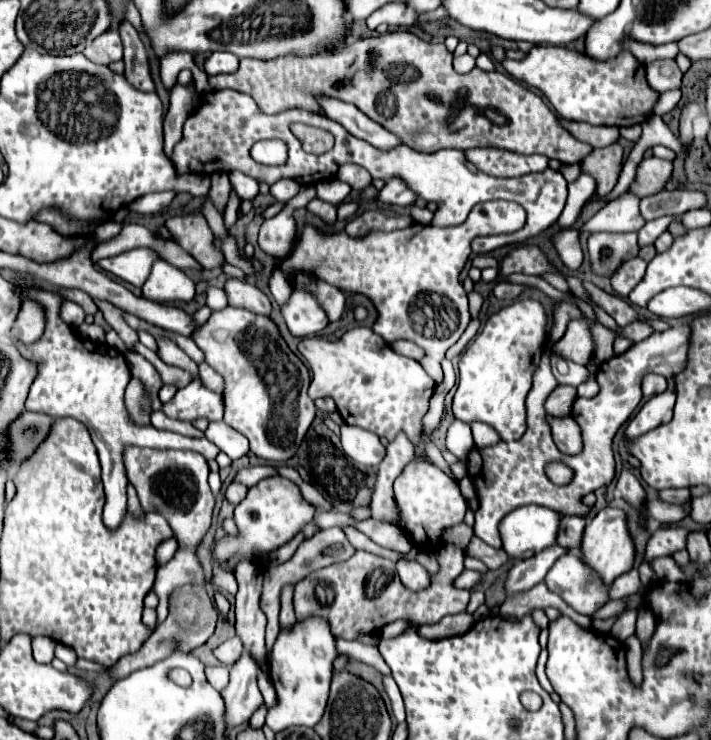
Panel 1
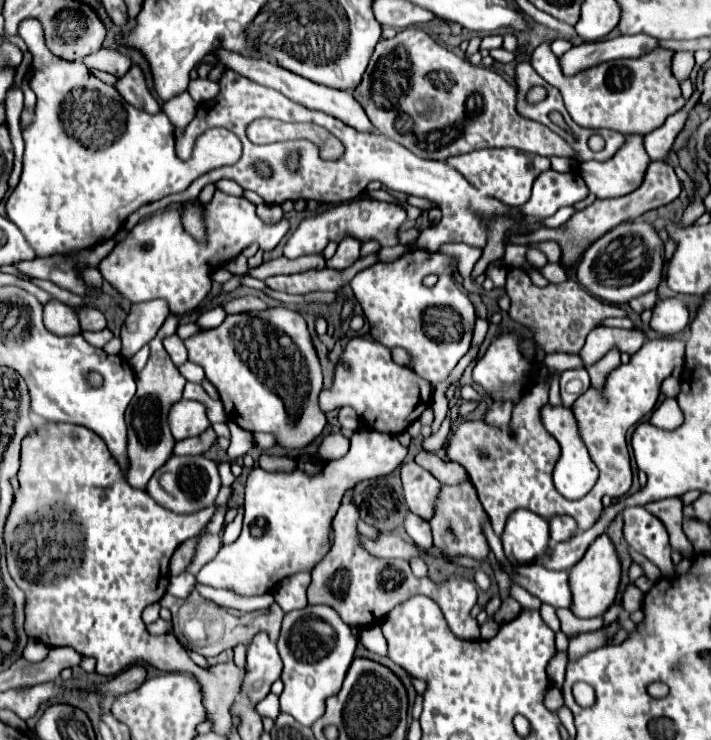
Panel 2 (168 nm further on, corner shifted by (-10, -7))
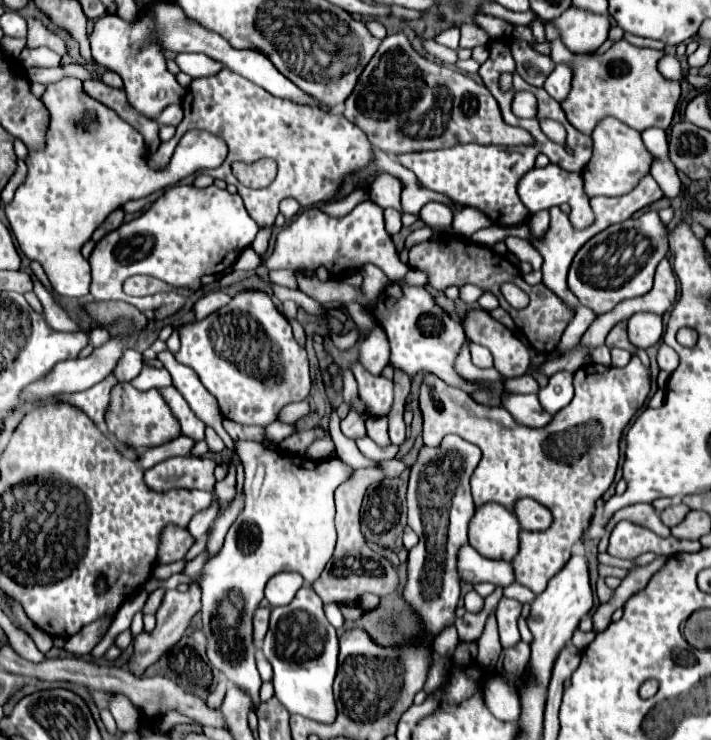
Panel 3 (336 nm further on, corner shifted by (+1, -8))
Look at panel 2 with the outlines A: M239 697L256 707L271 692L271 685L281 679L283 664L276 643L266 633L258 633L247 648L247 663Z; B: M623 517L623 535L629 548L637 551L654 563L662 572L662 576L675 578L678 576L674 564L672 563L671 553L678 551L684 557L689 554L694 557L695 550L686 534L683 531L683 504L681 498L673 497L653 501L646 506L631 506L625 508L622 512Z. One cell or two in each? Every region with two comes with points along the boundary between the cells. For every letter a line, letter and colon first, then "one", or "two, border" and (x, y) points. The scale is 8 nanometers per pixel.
A: one
B: two, border (645, 506), (665, 528), (670, 547), (673, 550)

